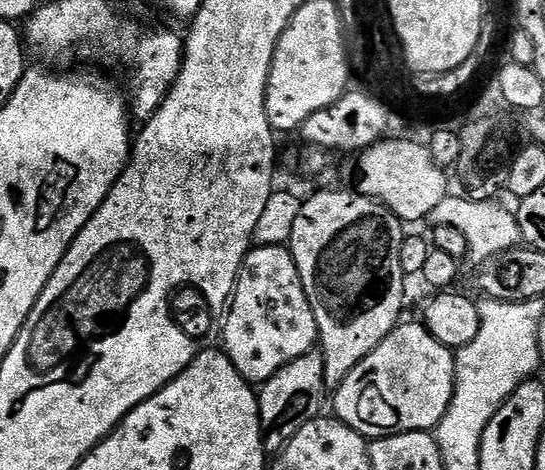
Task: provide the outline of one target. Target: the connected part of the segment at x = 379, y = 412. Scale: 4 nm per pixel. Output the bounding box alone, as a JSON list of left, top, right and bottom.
[331,323,457,439]

